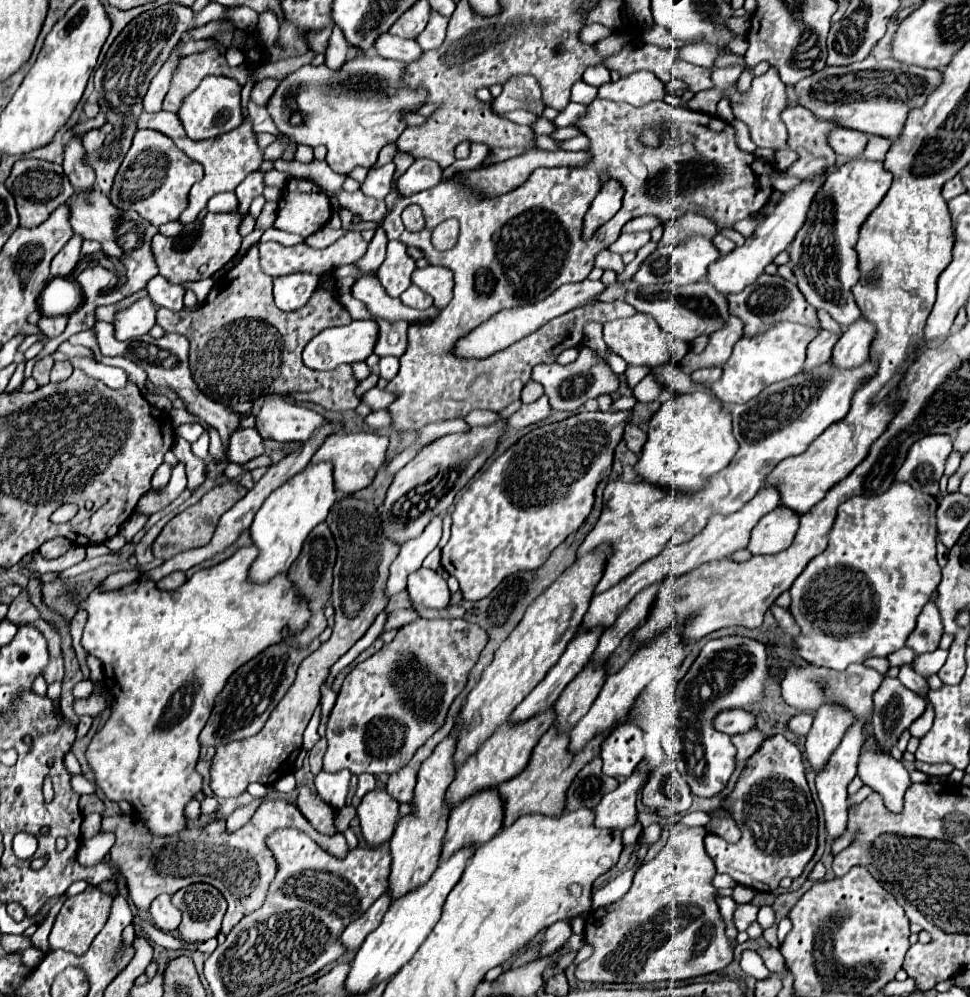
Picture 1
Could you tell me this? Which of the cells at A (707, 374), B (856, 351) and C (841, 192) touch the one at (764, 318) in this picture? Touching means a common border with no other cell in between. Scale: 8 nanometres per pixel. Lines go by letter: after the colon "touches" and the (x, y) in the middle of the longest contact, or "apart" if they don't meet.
A: apart
B: apart
C: touches (805, 297)

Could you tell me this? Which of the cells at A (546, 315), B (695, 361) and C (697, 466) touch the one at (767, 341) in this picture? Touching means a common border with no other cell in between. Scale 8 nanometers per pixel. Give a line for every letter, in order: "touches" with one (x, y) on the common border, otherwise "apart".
A: apart
B: touches (731, 351)
C: touches (716, 397)

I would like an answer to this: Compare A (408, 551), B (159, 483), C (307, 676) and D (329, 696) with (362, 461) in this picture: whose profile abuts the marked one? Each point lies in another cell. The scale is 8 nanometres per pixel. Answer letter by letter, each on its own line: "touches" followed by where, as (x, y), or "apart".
A: apart
B: apart
C: touches (345, 494)
D: apart

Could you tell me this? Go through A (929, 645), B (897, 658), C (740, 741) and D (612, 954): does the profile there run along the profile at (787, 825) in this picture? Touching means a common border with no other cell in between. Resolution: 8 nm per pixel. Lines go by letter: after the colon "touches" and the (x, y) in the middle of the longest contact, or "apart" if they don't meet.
A: apart
B: apart
C: touches (756, 750)
D: touches (709, 855)

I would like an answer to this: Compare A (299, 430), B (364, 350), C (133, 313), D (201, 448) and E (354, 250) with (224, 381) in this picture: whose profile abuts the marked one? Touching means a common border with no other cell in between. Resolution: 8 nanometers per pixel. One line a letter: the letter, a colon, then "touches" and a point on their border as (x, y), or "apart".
A: touches (279, 395)
B: touches (309, 342)
C: touches (155, 315)
D: apart
E: touches (259, 263)

